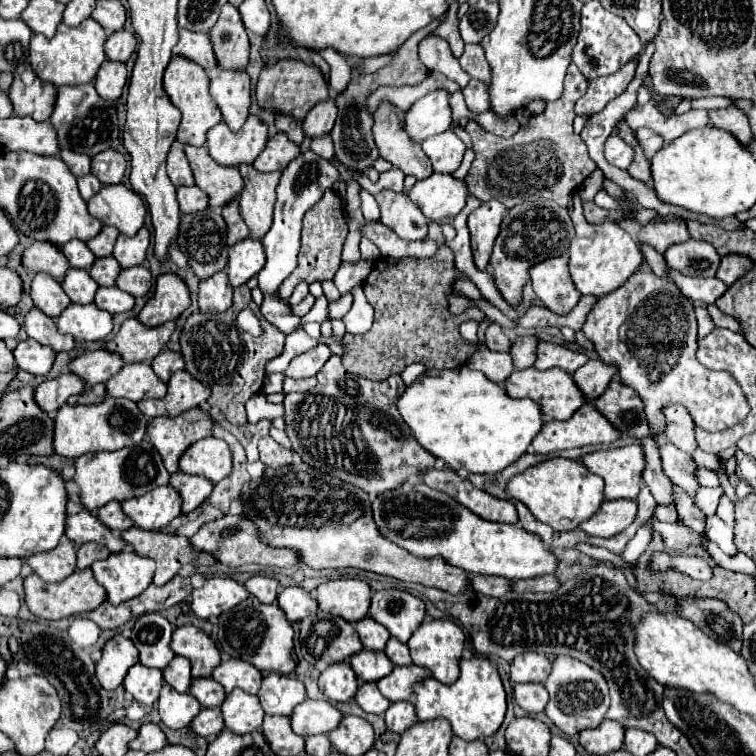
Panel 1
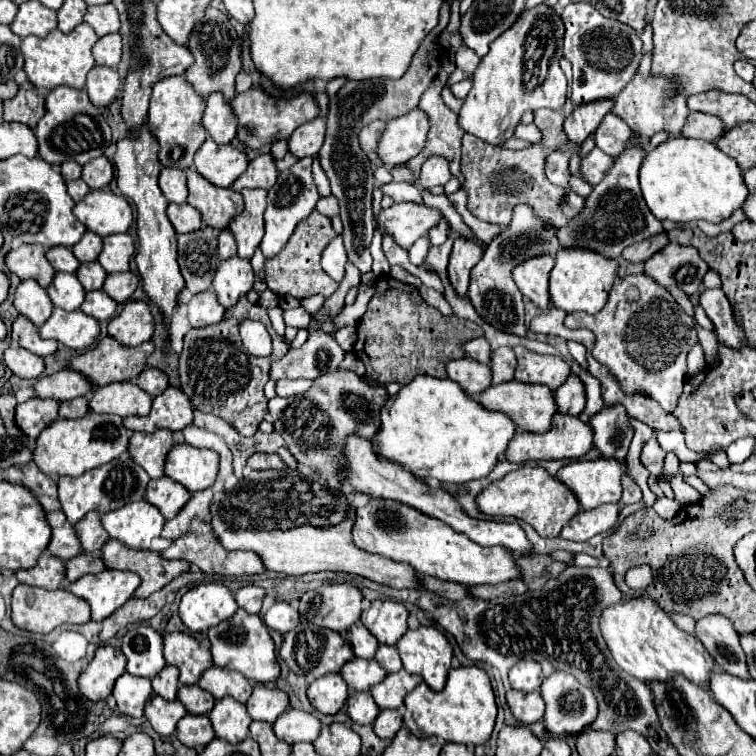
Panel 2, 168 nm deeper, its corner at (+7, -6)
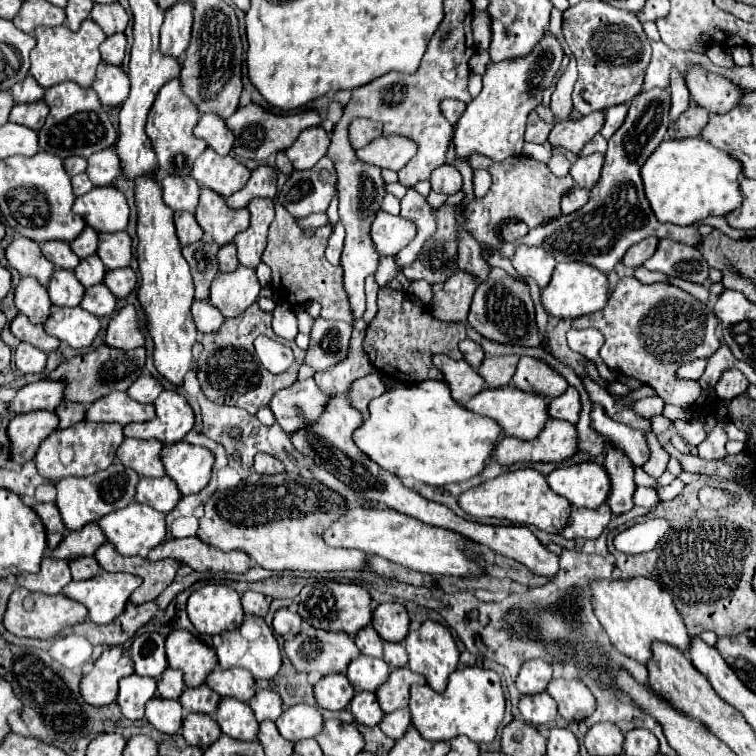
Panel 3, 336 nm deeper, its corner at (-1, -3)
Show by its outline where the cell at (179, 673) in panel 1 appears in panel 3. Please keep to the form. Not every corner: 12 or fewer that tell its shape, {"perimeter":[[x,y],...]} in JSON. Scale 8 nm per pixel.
{"perimeter":[[168,668],[158,678],[158,696],[178,700],[182,670]]}

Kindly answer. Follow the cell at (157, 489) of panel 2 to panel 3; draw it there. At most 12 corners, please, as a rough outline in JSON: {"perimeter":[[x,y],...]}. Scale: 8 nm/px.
{"perimeter":[[140,478],[134,500],[168,514],[180,500],[170,478]]}

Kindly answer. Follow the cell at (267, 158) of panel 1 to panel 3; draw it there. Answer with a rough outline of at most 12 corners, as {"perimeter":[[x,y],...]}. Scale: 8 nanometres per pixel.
{"perimeter":[[258,166],[246,186],[226,198],[228,208],[246,208],[254,198],[276,196],[276,172]]}

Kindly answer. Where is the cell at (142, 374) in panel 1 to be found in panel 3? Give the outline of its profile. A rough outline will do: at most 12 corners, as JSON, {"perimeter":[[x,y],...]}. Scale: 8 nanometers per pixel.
{"perimeter":[[112,392],[86,410],[86,422],[148,422],[152,404]]}

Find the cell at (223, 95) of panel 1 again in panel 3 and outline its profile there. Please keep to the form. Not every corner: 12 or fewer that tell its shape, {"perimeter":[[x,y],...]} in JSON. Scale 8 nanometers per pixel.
{"perimeter":[[204,114],[194,136],[220,156],[234,144],[226,122],[216,114]]}

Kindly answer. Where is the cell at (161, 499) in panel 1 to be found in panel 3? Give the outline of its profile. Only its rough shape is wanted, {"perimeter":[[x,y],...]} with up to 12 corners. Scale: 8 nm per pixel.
{"perimeter":[[146,504],[98,520],[122,556],[146,556],[166,536],[166,516]]}

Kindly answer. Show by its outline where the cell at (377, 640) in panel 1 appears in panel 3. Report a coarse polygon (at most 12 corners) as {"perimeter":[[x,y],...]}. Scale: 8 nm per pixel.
{"perimeter":[[372,626],[362,628],[354,642],[366,656],[382,656],[382,638]]}

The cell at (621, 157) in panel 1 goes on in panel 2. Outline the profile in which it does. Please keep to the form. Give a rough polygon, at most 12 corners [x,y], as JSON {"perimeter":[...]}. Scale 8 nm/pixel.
{"perimeter":[[600,149],[582,159],[582,173],[590,185],[606,177],[614,159]]}

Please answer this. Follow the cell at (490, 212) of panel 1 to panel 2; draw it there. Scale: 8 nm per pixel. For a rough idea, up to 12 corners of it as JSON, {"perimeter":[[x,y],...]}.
{"perimeter":[[456,237],[448,275],[464,295],[470,271],[482,259],[476,239]]}

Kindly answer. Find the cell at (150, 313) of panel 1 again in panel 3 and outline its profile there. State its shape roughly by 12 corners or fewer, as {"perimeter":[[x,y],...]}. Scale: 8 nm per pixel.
{"perimeter":[[126,304],[106,328],[106,346],[144,346],[134,306]]}

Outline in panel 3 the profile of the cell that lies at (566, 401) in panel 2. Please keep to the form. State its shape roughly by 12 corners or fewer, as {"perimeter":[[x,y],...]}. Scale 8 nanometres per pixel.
{"perimeter":[[576,388],[548,402],[550,418],[576,424],[580,400]]}

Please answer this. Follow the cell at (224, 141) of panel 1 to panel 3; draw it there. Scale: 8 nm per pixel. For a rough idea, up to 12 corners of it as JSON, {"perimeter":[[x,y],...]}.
{"perimeter":[[208,148],[192,178],[228,198],[248,182],[250,170]]}

